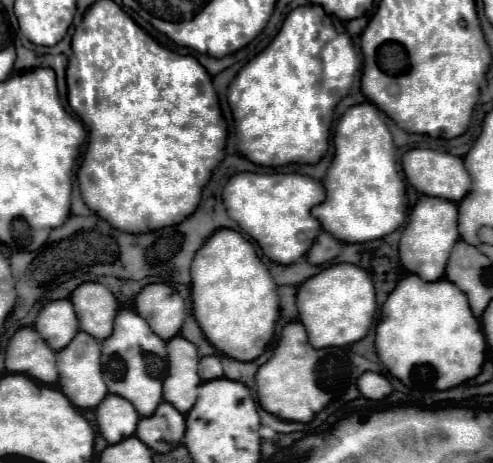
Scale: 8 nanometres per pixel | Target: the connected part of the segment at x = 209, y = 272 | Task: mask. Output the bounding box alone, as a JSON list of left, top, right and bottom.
[192,229,278,361]

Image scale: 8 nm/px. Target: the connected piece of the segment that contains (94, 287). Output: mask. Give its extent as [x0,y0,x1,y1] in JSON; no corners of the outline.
[70,283,118,341]

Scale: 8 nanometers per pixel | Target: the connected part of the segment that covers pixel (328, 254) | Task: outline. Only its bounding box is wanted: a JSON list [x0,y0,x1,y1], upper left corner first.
[308,233,342,265]

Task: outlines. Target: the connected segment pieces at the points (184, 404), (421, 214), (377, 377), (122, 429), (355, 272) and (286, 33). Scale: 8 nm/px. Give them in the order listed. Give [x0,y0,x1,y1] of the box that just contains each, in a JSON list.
[[164,335,202,415],[398,197,458,281],[358,371,392,401],[96,395,140,445],[296,263,376,349],[228,5,358,167]]

